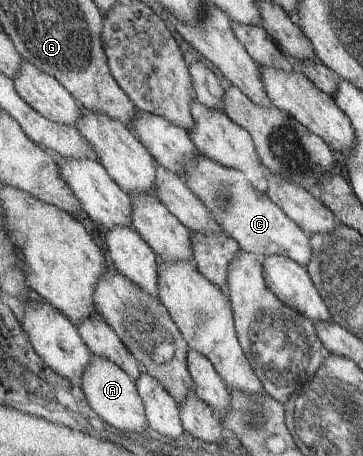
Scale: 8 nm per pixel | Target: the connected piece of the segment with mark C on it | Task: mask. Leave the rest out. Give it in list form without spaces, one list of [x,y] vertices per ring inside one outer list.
[[[198,154],[198,158],[185,166],[188,186],[199,196],[221,224],[223,231],[234,237],[242,250],[264,257],[288,255],[302,266],[308,267],[314,257],[314,239],[276,204],[266,190],[262,190],[243,170],[226,166]]]

